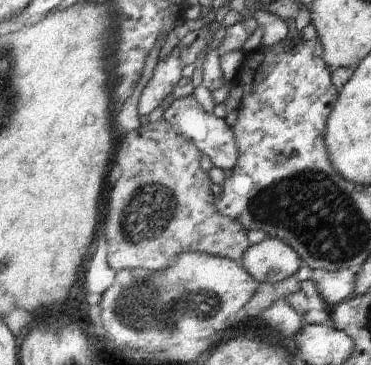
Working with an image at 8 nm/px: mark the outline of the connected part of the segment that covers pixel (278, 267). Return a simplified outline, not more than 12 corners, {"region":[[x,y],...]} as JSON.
{"region":[[264,238],[237,265],[258,283],[280,282],[300,269],[292,247]]}

